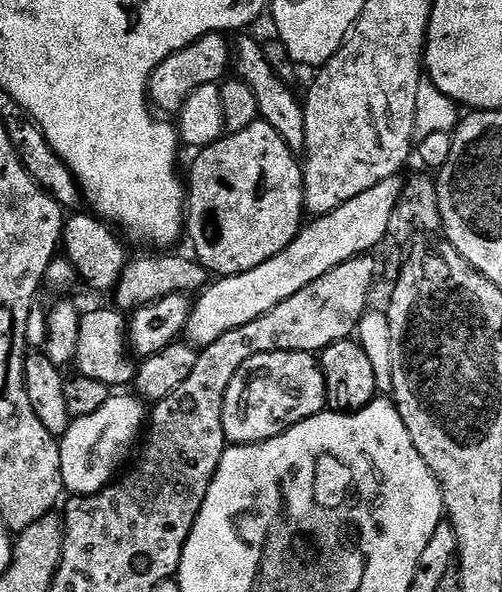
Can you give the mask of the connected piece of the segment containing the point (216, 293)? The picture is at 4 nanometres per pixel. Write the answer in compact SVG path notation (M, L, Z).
M400 176L383 179L383 183L375 183L375 187L363 191L363 195L355 195L355 199L347 199L347 203L335 207L335 211L324 213L321 217L313 217L298 233L297 238L283 251L279 251L279 255L267 259L267 263L259 263L259 267L237 273L233 277L218 276L216 280L206 285L193 301L193 314L189 316L189 322L185 328L188 344L204 347L215 343L215 339L223 339L227 331L235 331L235 327L243 327L267 315L267 311L279 307L283 299L291 299L291 295L303 291L303 287L311 287L311 283L315 283L315 279L323 279L327 271L335 271L335 267L356 257L372 254L374 252L372 249L389 236L391 215L401 202L401 192L404 189L405 181Z

